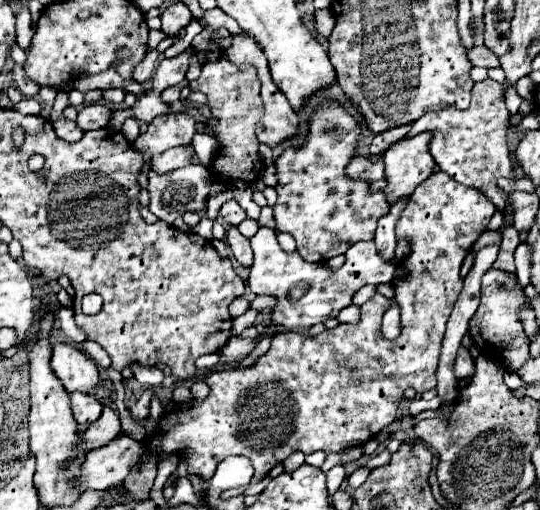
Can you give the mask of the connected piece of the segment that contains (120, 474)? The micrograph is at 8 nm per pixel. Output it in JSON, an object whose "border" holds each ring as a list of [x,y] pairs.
{"border":[[[127,435],[117,437],[113,443],[109,443],[109,447],[89,451],[75,487],[79,487],[79,491],[117,487],[129,475],[131,467],[139,463],[143,453],[143,445]]]}

